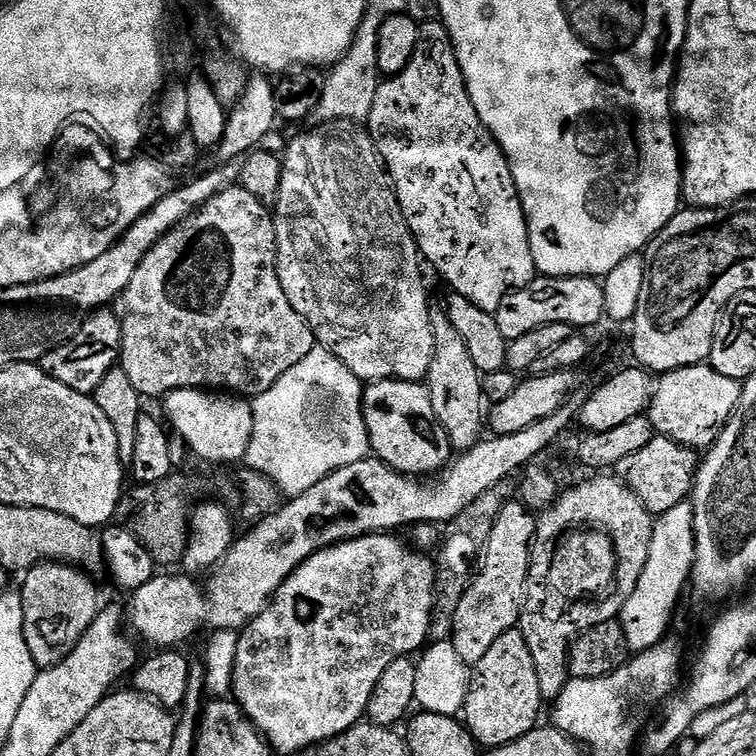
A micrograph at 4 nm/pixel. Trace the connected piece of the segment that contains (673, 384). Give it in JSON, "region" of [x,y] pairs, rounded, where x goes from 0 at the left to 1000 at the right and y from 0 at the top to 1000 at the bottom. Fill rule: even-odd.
{"region":[[[933,479],[877,493],[866,504],[856,553],[869,577],[880,577],[917,595],[940,593],[979,530],[980,504],[950,495],[940,480]]]}

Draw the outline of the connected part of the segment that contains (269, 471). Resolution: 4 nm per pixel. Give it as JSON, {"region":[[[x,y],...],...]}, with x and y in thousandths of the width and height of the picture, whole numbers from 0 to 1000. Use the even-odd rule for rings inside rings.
{"region":[[[427,458],[413,460],[410,468],[405,468],[405,474],[399,474],[399,479],[394,479],[394,484],[378,489],[378,495],[373,495],[373,500],[368,500],[368,505],[362,505],[362,511],[357,511],[357,516],[352,516],[345,524],[337,525],[332,530],[332,537],[336,548],[336,569],[331,574],[331,590],[325,595],[323,608],[327,618],[336,620],[337,624],[347,626],[352,632],[357,632],[365,639],[365,644],[377,657],[385,659],[410,648],[410,643],[421,643],[421,638],[426,638],[426,632],[431,632],[442,622],[452,622],[452,616],[468,616],[468,611],[488,607],[489,589],[484,558],[481,557],[481,513],[479,512],[479,504],[435,460]]]}

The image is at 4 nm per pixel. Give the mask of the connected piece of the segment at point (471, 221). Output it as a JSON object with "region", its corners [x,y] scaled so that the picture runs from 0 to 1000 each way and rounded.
{"region":[[[586,29],[556,33],[556,54],[548,66],[548,77],[542,77],[542,87],[537,87],[537,93],[532,93],[524,101],[512,102],[500,114],[500,119],[495,124],[495,140],[489,140],[484,173],[492,181],[497,201],[508,214],[519,247],[524,251],[529,276],[537,288],[537,299],[545,306],[546,315],[550,316],[557,340],[565,348],[567,344],[577,353],[578,362],[594,376],[598,386],[611,389],[611,394],[622,394],[622,399],[627,399],[627,405],[653,415],[668,389],[677,382],[694,381],[702,370],[709,369],[712,361],[706,336],[701,331],[698,295],[693,287],[693,274],[688,266],[677,226],[667,206],[667,200],[659,193],[659,188],[648,177],[648,172],[638,161],[638,156],[632,156],[632,146],[627,146],[627,135],[622,130],[614,99],[606,87],[603,69],[598,63],[598,52]]]}

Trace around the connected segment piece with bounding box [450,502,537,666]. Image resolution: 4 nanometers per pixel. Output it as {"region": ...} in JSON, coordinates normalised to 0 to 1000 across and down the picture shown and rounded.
{"region":[[[673,664],[664,680],[659,680],[653,701],[648,701],[648,717],[638,745],[599,815],[595,848],[606,869],[619,881],[638,876],[643,860],[648,860],[664,839],[687,827],[688,811],[693,807],[693,782],[698,778],[698,747],[704,745],[701,721],[709,712],[709,690],[710,684],[697,667]]]}

